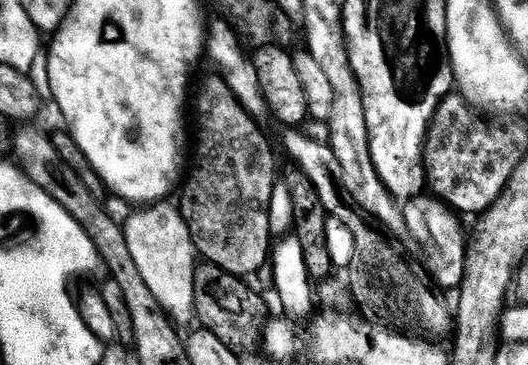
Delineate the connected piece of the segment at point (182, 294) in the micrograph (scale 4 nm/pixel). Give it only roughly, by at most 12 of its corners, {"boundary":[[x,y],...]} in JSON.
{"boundary":[[181,210],[123,222],[144,283],[175,326],[194,317],[198,254]]}

